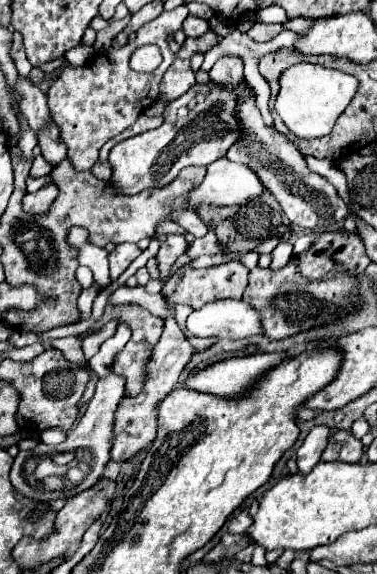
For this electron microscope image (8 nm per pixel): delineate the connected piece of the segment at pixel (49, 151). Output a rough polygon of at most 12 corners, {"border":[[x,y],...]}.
{"border":[[51,123],[39,135],[39,147],[49,165],[65,159],[59,127]]}

